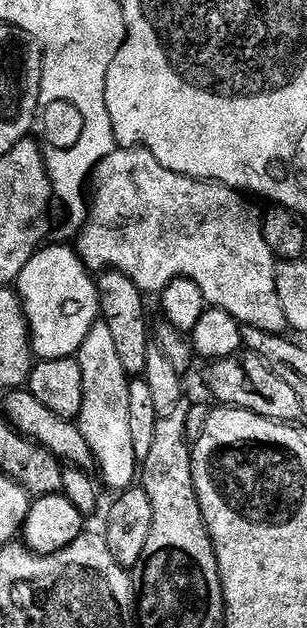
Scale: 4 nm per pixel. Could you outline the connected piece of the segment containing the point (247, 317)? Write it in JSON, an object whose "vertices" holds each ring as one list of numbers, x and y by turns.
{"vertices":[[142,146,125,147,109,153,109,157,105,157,96,165,93,172,93,187,94,183,95,196,90,196,89,210,85,222,82,224,81,230,83,232,80,233,79,244,77,244,79,257,87,266,88,271,92,273,102,273,108,269,119,271,125,277,129,277,133,281,133,285,137,285,144,293,163,291,165,285,169,285,169,281,174,279,191,279,201,289,201,293,206,297,211,307,221,308,225,313,232,315,243,327,256,327,266,331,268,335,277,335,288,330,285,313,281,310,281,303,277,301,277,287,275,285,277,260,275,254,269,249,269,245,265,245,263,232,257,226,256,220,255,223,251,220,251,215,247,212,246,205,243,204,244,196,240,192,226,187,224,183,213,183,173,173,162,167,153,157,153,153,149,153]]}

